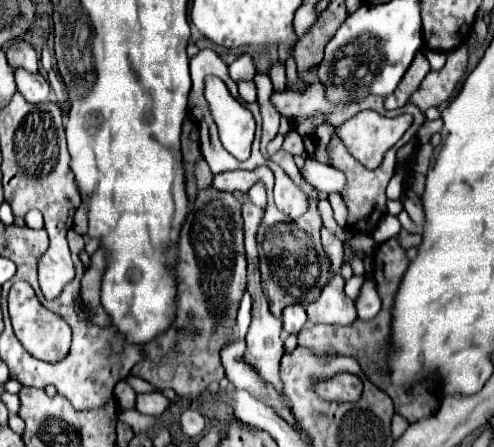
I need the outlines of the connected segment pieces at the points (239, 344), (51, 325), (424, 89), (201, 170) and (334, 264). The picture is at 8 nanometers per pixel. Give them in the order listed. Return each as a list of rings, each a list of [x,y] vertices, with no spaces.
[[[235,339],[229,345],[225,345],[225,349],[221,351],[221,361],[223,361],[223,367],[225,367],[227,379],[237,389],[245,389],[255,399],[261,399],[263,403],[267,403],[269,407],[273,407],[281,417],[287,419],[287,423],[295,425],[293,413],[285,405],[285,401],[281,399],[281,395],[273,387],[265,385],[265,381],[261,381],[261,377],[245,363],[243,353],[245,353],[245,341],[239,341],[239,339]]]
[[[17,281],[17,283],[11,285],[11,291],[9,291],[9,317],[11,317],[17,339],[35,357],[63,359],[67,355],[72,337],[69,325],[59,315],[55,315],[53,311],[45,309],[39,303],[39,299],[37,299],[35,291],[29,287],[29,283]]]
[[[461,45],[447,53],[447,63],[441,71],[429,71],[419,91],[411,95],[411,103],[415,103],[421,111],[427,111],[429,107],[439,107],[452,96],[457,81],[465,73],[465,67],[467,67],[467,47]]]
[[[203,159],[197,161],[195,175],[197,175],[197,185],[199,185],[199,189],[207,189],[207,187],[211,187],[211,183],[213,183],[213,173],[209,171],[209,167],[207,167],[207,163],[205,163]]]
[[[325,227],[321,229],[321,243],[323,243],[323,249],[327,253],[327,259],[331,263],[331,273],[337,273],[345,261],[345,255],[343,255],[343,243],[331,233],[327,231]]]

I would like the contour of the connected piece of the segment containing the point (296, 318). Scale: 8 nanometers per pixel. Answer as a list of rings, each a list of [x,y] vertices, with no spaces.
[[[289,305],[283,311],[283,329],[285,333],[297,333],[307,323],[307,313],[303,305]]]

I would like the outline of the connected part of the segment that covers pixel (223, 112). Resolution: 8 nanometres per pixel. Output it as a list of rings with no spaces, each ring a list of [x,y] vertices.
[[[217,77],[205,81],[205,97],[209,101],[213,119],[219,127],[219,137],[223,147],[239,161],[249,159],[255,121],[247,107],[231,97],[227,87]]]

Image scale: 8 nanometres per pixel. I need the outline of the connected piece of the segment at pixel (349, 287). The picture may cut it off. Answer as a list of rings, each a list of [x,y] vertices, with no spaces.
[[[355,275],[355,277],[351,277],[349,281],[347,281],[347,285],[345,285],[345,293],[355,301],[357,299],[357,295],[359,295],[359,289],[361,289],[361,285],[363,285],[363,275]]]

